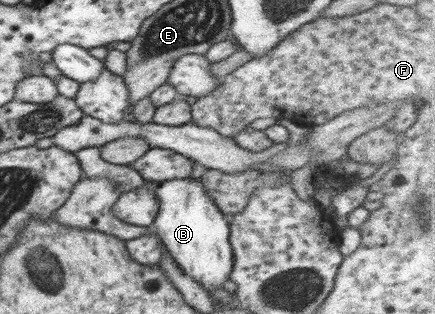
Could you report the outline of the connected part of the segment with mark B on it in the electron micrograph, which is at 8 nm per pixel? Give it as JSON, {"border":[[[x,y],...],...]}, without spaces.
{"border":[[[195,170],[190,177],[159,182],[155,196],[160,209],[152,229],[183,272],[211,295],[212,290],[223,289],[222,283],[229,279],[234,260],[229,242],[229,218],[212,203],[201,176],[202,173]]]}

